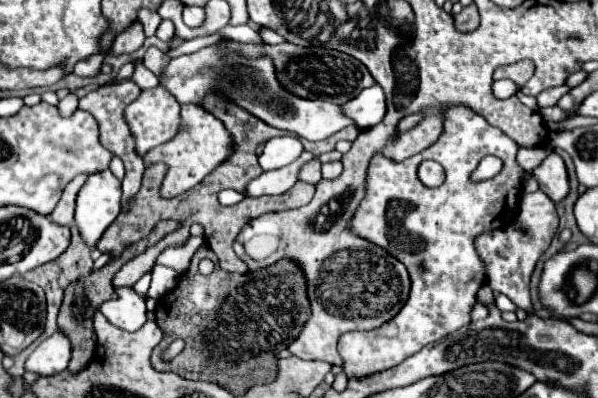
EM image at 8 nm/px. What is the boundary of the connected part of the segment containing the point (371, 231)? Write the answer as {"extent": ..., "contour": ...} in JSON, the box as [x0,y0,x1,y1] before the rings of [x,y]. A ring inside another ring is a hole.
{"extent":[339,105,525,379],"contour":[[[451,105],[445,113],[445,131],[439,137],[439,141],[433,143],[433,147],[429,147],[429,149],[425,149],[425,151],[421,151],[401,163],[383,159],[383,155],[373,157],[369,173],[367,173],[367,195],[361,201],[357,213],[353,215],[351,229],[359,237],[369,239],[371,243],[383,247],[387,253],[397,257],[407,267],[407,271],[411,273],[411,293],[409,293],[405,307],[391,321],[381,325],[379,329],[345,333],[339,339],[339,355],[345,361],[343,373],[347,377],[363,379],[367,375],[391,369],[391,367],[399,365],[403,359],[421,351],[425,345],[437,343],[445,335],[471,323],[471,309],[477,303],[477,291],[485,285],[485,279],[487,279],[485,277],[487,275],[485,263],[477,255],[477,249],[475,249],[475,239],[481,233],[489,233],[489,231],[507,227],[509,223],[515,221],[515,217],[519,213],[525,171],[521,169],[521,165],[515,159],[517,149],[519,149],[519,145],[513,139],[503,135],[503,131],[499,131],[497,127],[491,127],[481,115],[473,113],[467,107]],[[487,155],[499,157],[503,161],[503,169],[493,179],[477,181],[477,183],[471,181],[471,173],[477,169],[479,161]],[[425,159],[433,159],[433,161],[443,163],[447,179],[441,187],[429,189],[429,187],[421,185],[421,181],[417,179],[417,167]]]}

